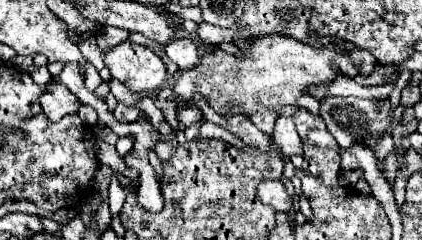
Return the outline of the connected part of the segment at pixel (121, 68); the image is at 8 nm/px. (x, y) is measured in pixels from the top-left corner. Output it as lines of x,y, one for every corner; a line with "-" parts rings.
121,43
103,53
111,77
123,83
129,91
149,95
163,87
169,79
167,65
149,47

